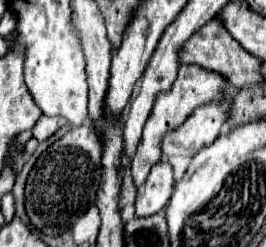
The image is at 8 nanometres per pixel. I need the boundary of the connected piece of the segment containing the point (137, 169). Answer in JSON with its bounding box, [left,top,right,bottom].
[132,65,228,189]

